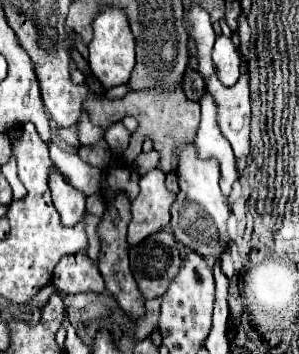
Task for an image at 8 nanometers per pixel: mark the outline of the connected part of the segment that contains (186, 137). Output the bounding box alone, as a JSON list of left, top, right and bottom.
[83,84,199,172]

